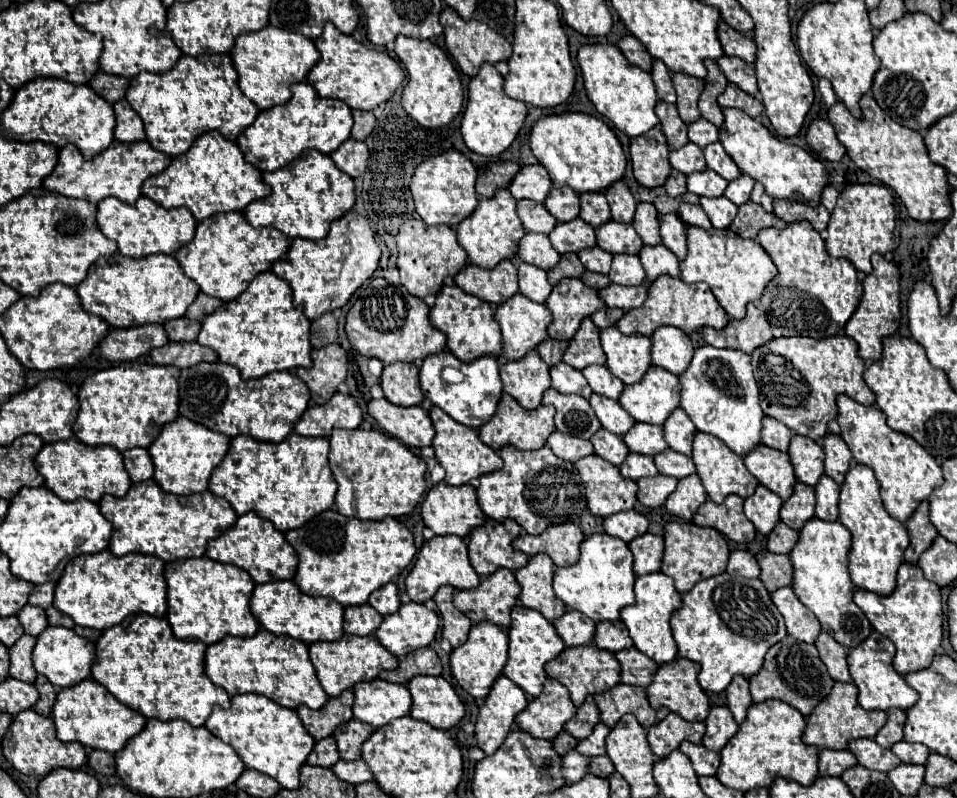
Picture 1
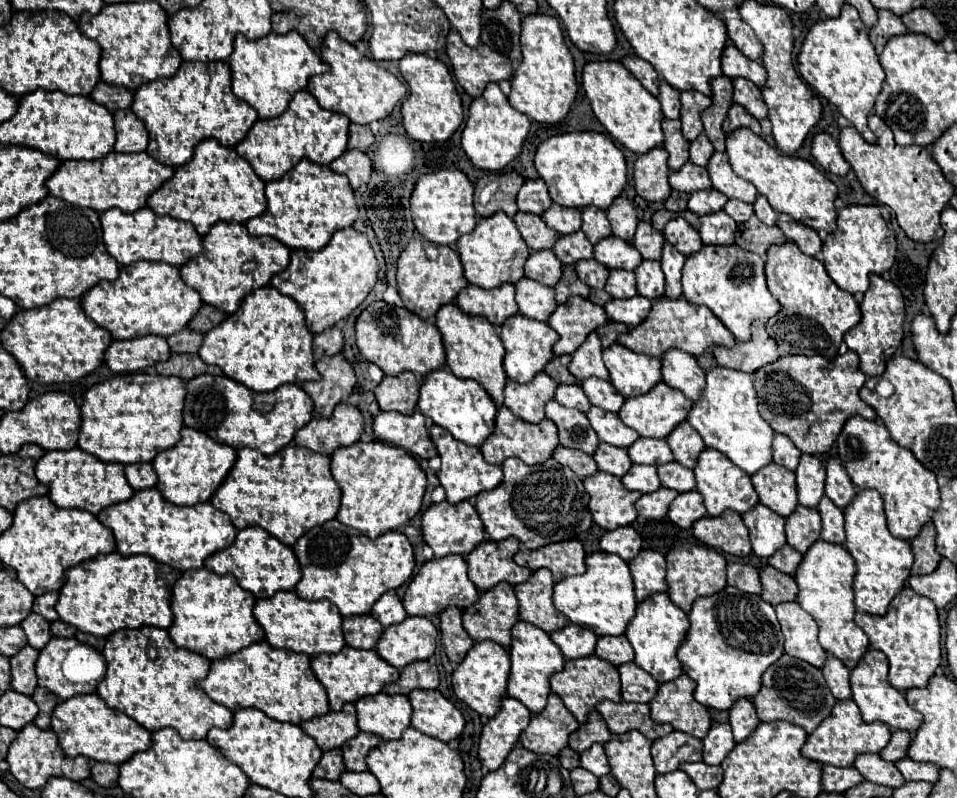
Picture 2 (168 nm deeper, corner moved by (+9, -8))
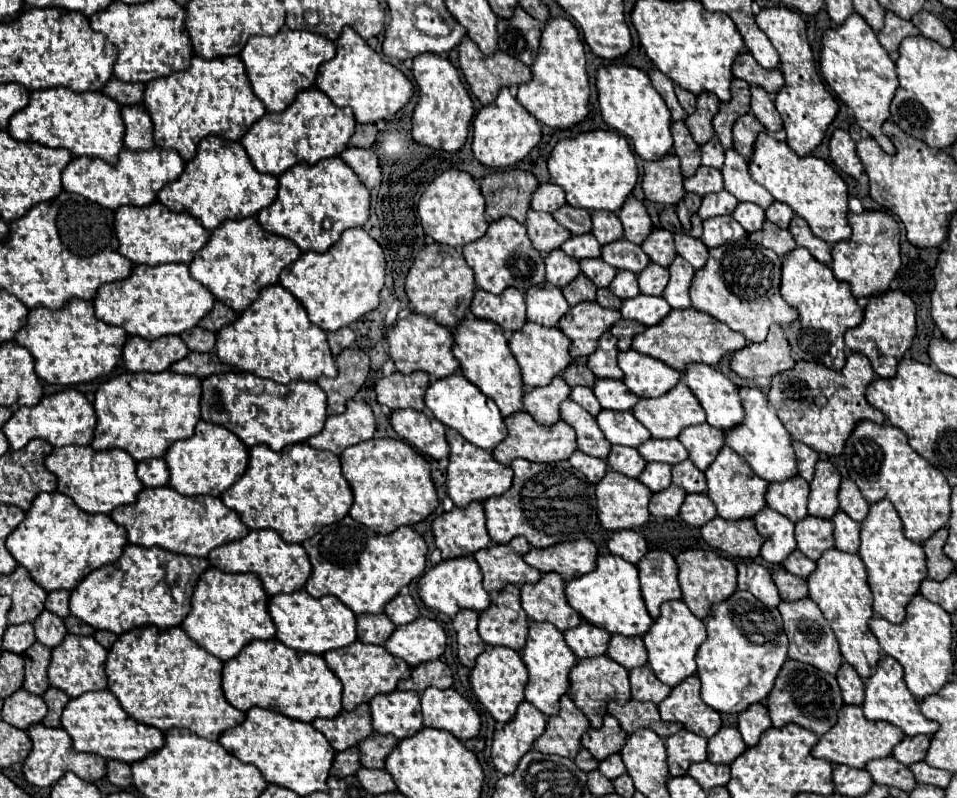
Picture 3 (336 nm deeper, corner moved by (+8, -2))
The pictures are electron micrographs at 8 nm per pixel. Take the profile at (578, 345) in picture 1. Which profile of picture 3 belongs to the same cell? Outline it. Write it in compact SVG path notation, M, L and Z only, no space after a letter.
M601 335L599 347L587 357L587 367L599 379L623 379L623 371L617 367L617 339L613 335Z

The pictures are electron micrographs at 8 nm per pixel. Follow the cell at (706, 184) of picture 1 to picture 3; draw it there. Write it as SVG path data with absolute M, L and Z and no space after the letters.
M719 191L715 195L705 195L703 203L699 207L699 217L701 219L709 219L709 217L733 213L733 209L735 209L737 203L739 201L729 191Z

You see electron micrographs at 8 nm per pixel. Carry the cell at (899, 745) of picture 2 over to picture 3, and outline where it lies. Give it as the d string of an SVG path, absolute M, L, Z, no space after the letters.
M905 735L905 739L901 739L901 743L895 745L895 751L891 753L891 757L905 763L905 765L911 765L915 761L925 759L927 747L929 747L929 737L927 735L915 735L915 737Z

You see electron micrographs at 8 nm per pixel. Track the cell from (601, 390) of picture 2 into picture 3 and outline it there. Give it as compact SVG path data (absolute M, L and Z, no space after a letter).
M597 379L593 391L603 409L631 411L633 405L639 401L637 395L627 391L623 381L615 381L615 379Z

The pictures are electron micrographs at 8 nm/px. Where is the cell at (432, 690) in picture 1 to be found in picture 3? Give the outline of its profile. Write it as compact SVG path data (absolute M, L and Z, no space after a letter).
M427 687L421 693L421 713L425 727L445 729L461 741L475 737L481 727L477 711L455 689Z

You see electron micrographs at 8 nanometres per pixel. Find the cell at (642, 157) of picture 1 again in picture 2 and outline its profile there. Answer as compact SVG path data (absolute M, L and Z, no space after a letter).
M656 147L644 155L638 155L634 163L634 185L636 193L652 203L666 201L670 197L670 183L668 183L668 151Z

